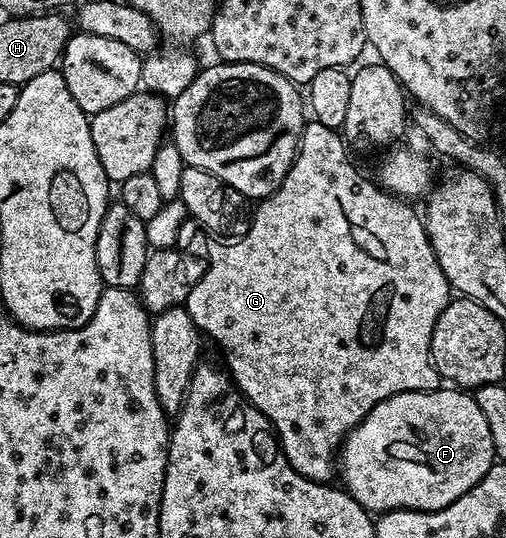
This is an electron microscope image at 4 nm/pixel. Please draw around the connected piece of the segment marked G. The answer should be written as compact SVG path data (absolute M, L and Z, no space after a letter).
M313 119L308 120L303 127L299 149L295 152L295 162L289 167L281 187L262 198L256 204L259 206L254 206L251 225L242 237L230 243L219 243L223 245L215 245L205 253L207 262L203 278L193 286L185 302L185 308L200 333L211 336L223 348L222 360L235 386L243 392L250 405L261 410L270 421L279 438L279 444L283 446L287 462L302 477L324 483L330 482L334 473L336 476L337 450L347 434L363 422L373 406L398 393L425 393L429 389L440 388L439 372L431 362L431 340L433 327L441 311L445 311L445 307L453 299L451 284L445 279L445 271L441 271L441 263L437 263L437 255L427 237L427 227L420 210L418 213L411 206L414 204L387 192L372 178L371 182L369 178L362 177L355 170L346 147L348 148L344 138L336 130Z

